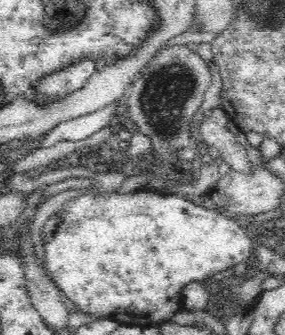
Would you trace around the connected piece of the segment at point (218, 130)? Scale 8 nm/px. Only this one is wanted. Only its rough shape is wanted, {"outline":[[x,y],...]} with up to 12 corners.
{"outline":[[214,108],[199,131],[220,151],[221,164],[240,173],[254,168],[246,147],[228,130],[230,116]]}

